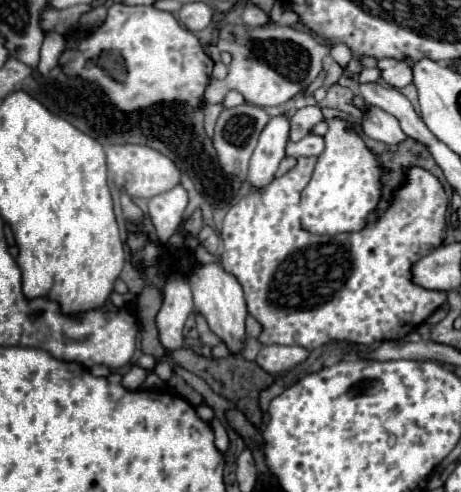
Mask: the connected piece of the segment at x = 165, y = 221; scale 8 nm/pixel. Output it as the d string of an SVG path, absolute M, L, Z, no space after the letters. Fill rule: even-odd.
M181 184L149 200L149 218L157 230L159 240L167 240L175 232L175 226L179 226L185 208L187 208L187 192Z

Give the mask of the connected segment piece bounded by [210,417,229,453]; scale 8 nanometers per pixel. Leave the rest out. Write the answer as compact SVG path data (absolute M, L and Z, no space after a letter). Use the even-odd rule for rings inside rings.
M216 417L211 421L210 426L214 430L217 449L225 453L229 447L229 438L225 426Z

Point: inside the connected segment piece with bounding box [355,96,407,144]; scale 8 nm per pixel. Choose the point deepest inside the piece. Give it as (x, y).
(379, 125)

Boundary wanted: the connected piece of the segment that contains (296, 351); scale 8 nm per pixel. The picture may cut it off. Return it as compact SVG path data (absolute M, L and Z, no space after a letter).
M271 344L263 346L255 358L255 362L269 374L279 374L287 372L289 368L301 364L307 360L309 350L303 346L281 346L281 344Z

